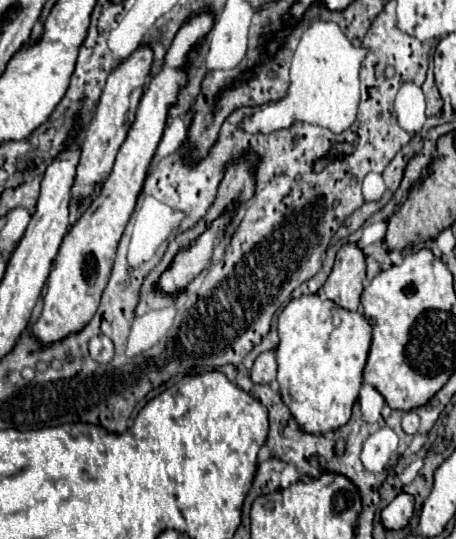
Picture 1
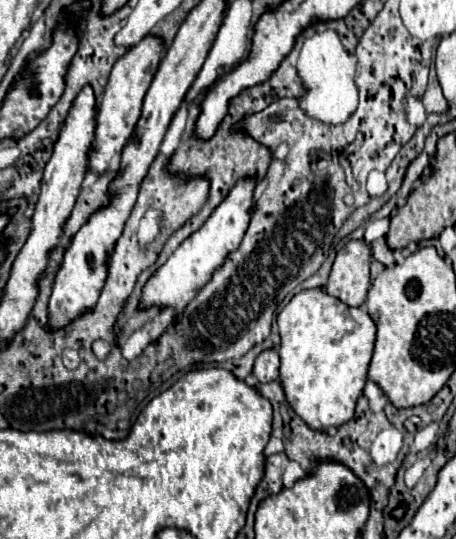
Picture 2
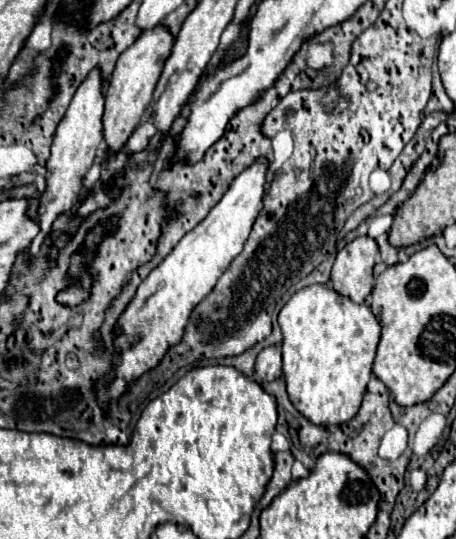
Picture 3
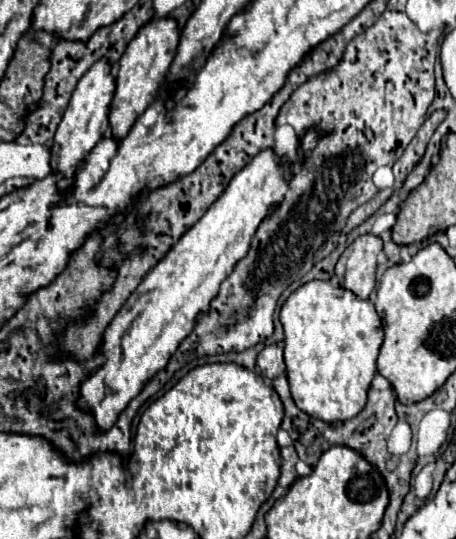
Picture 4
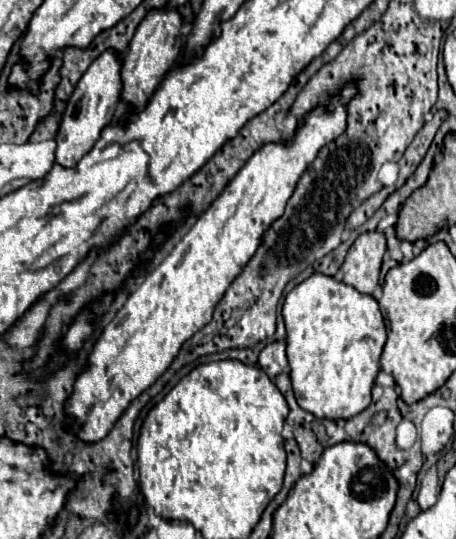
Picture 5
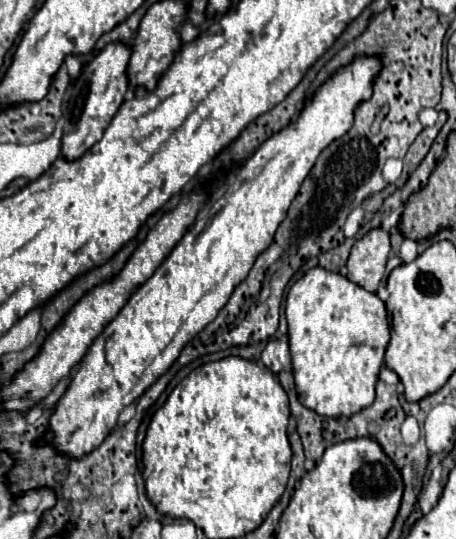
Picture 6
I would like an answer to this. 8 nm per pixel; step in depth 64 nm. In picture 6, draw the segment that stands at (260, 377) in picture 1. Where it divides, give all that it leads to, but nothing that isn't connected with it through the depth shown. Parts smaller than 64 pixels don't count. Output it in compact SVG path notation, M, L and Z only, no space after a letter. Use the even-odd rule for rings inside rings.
M278 338L268 342L268 346L264 348L262 356L260 356L262 364L272 370L274 374L290 368L290 350L288 350L288 340L286 338Z

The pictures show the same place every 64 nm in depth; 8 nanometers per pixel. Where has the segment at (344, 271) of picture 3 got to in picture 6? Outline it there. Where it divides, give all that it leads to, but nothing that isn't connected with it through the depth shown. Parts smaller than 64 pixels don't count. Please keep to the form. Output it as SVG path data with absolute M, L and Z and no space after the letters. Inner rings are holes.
M374 228L352 246L350 258L346 262L346 278L368 292L376 292L380 280L384 278L384 266L390 252L390 234L382 228Z

